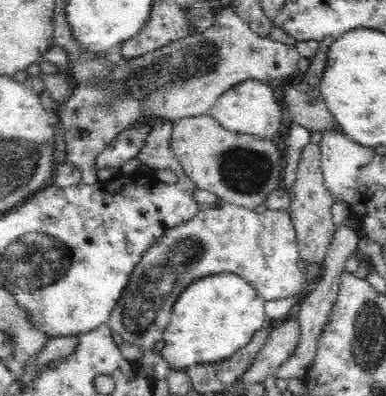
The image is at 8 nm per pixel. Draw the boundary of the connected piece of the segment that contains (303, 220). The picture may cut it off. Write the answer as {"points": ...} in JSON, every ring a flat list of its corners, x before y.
{"points":[[308,142,300,152,291,205,288,207,298,238,299,259,305,264,317,263,320,265,325,260,325,255,336,231,331,212,334,200,329,189,324,185,321,164,320,145]]}

